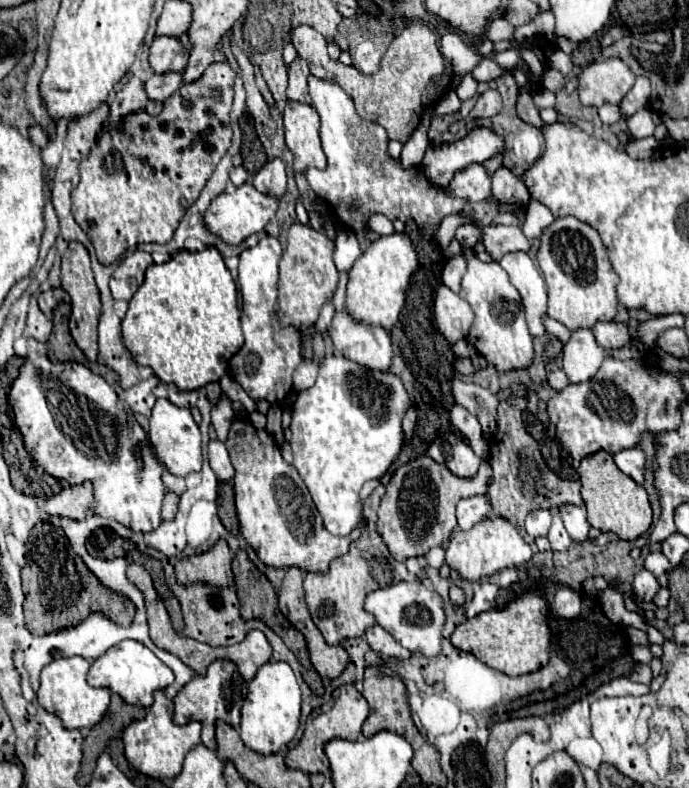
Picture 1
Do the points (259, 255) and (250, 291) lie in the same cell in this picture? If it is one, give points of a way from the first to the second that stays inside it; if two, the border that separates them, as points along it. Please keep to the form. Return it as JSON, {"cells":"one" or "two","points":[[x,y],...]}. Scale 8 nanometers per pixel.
{"cells":"one","points":[[259,273]]}

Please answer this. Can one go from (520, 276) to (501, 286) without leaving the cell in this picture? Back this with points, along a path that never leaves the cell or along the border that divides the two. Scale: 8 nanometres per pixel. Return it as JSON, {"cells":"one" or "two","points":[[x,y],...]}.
{"cells":"two","points":[[499,262],[499,265],[502,265],[503,269],[507,271],[511,283],[520,293],[524,312],[526,313],[527,325],[535,339]]}

